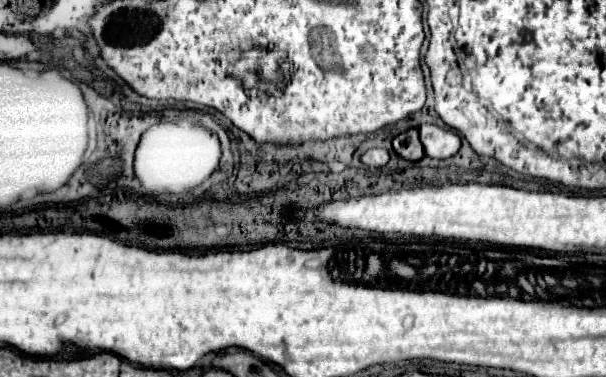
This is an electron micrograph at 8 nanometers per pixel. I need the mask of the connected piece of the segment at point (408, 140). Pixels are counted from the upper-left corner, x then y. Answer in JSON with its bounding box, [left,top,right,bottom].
[393,128,423,160]

